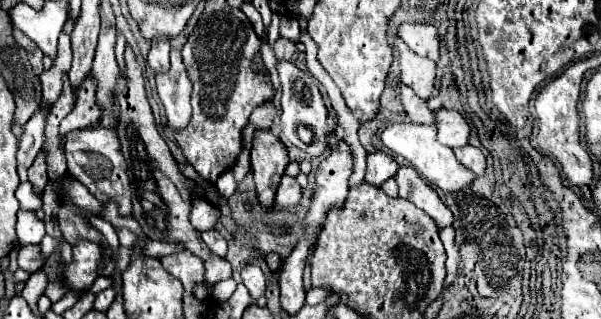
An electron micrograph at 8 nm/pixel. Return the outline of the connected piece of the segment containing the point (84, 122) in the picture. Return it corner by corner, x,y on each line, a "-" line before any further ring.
87,77
83,85
79,87
71,113
61,121
61,135
75,131
75,129
85,129
85,127
95,125
101,113
103,111
99,109
99,105
95,105
95,81

